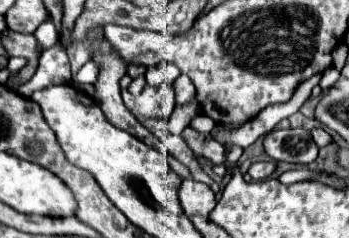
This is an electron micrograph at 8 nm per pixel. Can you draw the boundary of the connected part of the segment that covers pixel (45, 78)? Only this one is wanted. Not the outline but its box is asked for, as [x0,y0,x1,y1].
[18,43,70,97]

